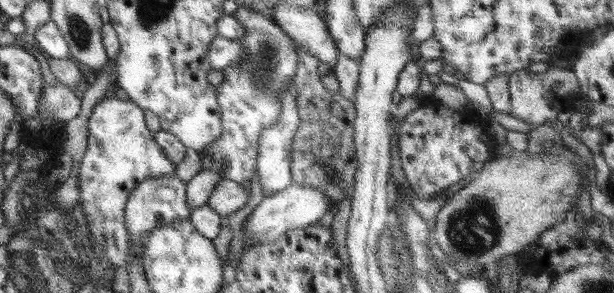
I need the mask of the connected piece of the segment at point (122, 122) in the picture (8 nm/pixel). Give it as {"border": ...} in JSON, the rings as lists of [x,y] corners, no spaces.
{"border":[[[116,96],[100,99],[89,118],[87,129],[87,149],[77,176],[80,189],[78,200],[83,208],[79,217],[91,237],[103,245],[105,256],[114,270],[117,266],[128,270],[135,257],[142,266],[149,231],[141,235],[137,247],[131,247],[131,235],[125,221],[126,200],[141,182],[149,178],[173,176],[178,169],[177,164],[166,157],[154,134],[147,129],[142,107],[131,101],[124,102]]]}

